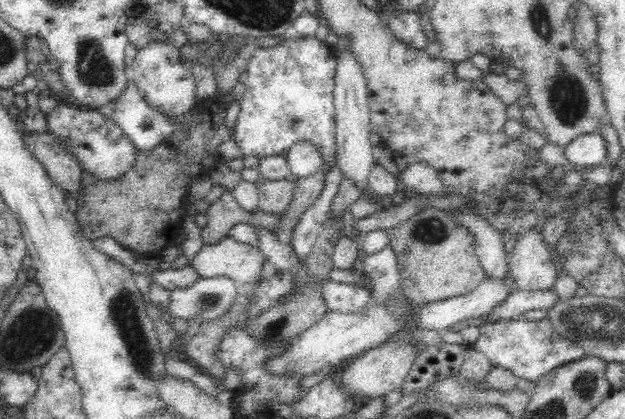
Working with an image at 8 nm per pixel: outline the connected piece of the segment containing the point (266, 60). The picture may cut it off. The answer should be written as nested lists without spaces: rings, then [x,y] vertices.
[[[289,34],[286,40],[275,47],[253,48],[253,54],[247,65],[247,77],[244,81],[245,92],[241,99],[241,108],[232,128],[233,140],[241,152],[240,160],[250,157],[268,157],[288,151],[295,143],[310,142],[320,152],[324,172],[324,187],[316,201],[300,216],[298,225],[292,233],[292,247],[298,258],[305,262],[318,241],[322,228],[329,217],[332,200],[341,186],[342,175],[337,166],[337,143],[335,142],[336,122],[333,89],[335,84],[336,57],[324,40],[316,37],[296,37]]]

